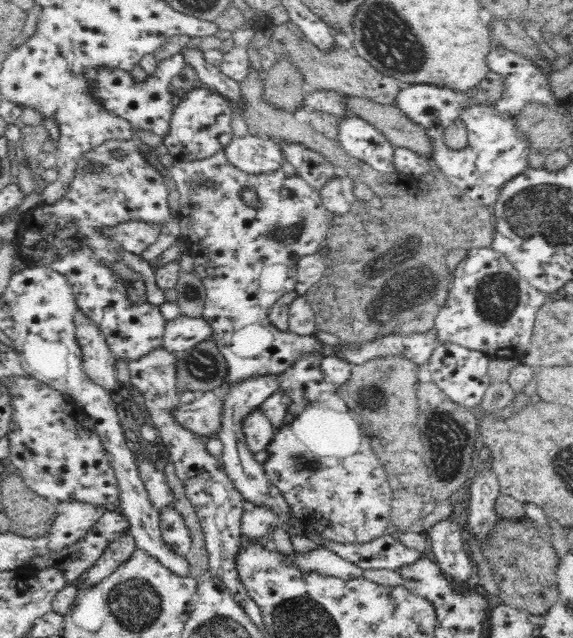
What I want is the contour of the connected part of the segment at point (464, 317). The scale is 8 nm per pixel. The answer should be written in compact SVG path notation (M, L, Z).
M491 247L483 251L475 250L468 253L465 259L457 265L453 276L445 308L434 316L435 326L432 330L437 332L440 342L450 341L470 350L478 350L494 359L524 357L534 334L536 314L546 303L545 294L533 289L504 254L494 251Z

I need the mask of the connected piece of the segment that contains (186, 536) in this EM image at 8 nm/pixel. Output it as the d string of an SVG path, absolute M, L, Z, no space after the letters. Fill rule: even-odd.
M168 506L166 509L162 508L158 514L160 517L161 535L165 543L180 556L185 556L190 552L190 531L182 516Z

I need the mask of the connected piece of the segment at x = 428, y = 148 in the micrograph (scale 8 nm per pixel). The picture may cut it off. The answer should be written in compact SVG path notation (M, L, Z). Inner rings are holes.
M348 97L350 114L368 121L376 127L395 147L404 147L428 160L434 152L427 129L414 122L396 105L382 105L361 97Z

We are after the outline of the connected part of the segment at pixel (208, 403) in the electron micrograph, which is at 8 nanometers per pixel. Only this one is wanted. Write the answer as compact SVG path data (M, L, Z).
M206 391L200 399L179 404L171 413L178 425L209 439L216 437L222 428L223 402L212 391Z

